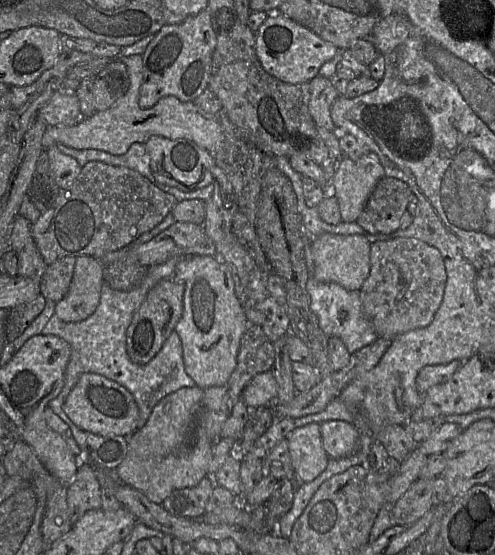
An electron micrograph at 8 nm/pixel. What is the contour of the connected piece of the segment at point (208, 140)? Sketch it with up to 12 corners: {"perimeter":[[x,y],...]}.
{"perimeter":[[142,55],[121,57],[127,92],[73,126],[48,126],[64,144],[113,155],[151,136],[214,153],[219,117],[165,96],[139,106]]}

